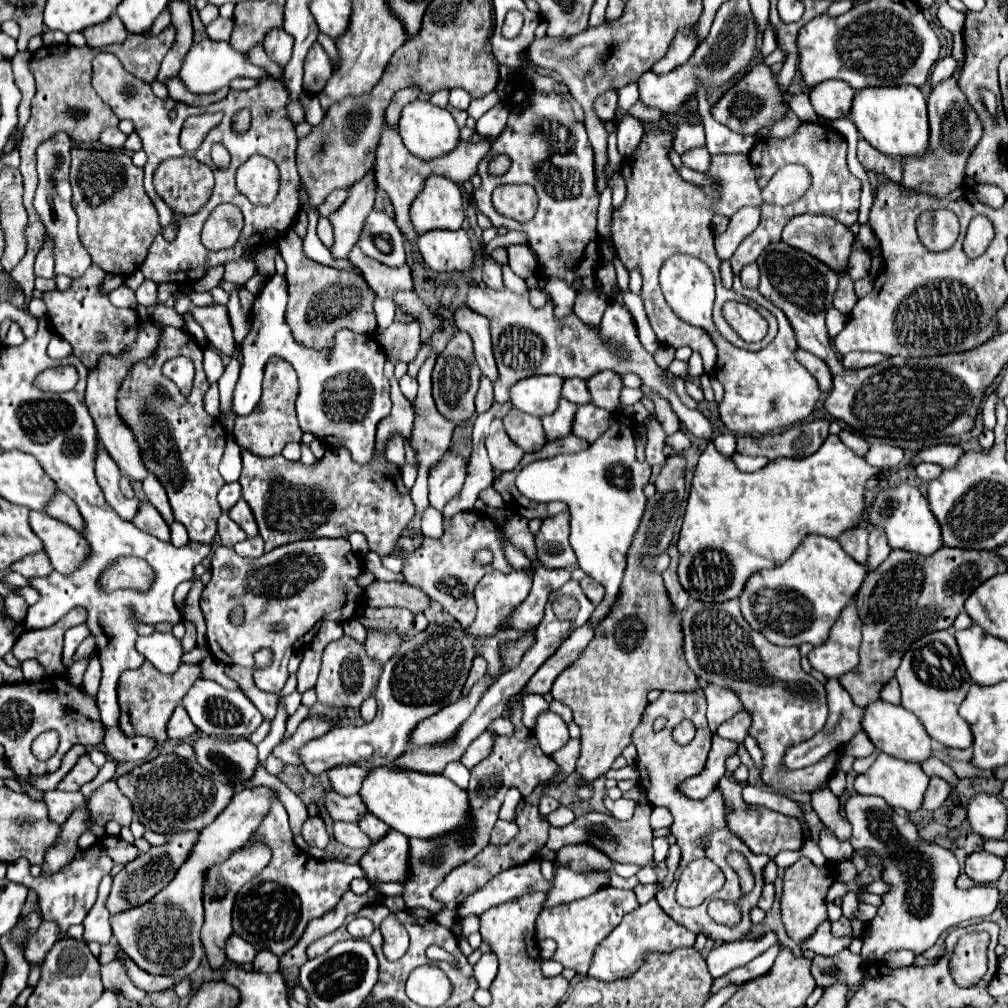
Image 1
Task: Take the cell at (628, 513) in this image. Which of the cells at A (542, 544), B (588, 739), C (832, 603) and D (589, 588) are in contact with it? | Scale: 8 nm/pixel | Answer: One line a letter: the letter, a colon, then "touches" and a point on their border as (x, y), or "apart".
A: touches (569, 540)
B: touches (626, 564)
C: apart
D: touches (600, 586)

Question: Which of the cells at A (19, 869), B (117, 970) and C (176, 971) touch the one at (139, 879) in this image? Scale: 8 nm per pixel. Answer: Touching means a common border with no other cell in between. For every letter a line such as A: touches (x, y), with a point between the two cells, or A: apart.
A: touches (132, 859)
B: apart
C: touches (166, 885)

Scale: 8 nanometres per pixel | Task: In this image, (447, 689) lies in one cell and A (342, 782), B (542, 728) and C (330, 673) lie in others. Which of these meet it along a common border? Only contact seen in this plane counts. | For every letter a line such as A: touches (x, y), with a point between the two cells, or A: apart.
A: touches (348, 765)
B: apart
C: touches (378, 679)

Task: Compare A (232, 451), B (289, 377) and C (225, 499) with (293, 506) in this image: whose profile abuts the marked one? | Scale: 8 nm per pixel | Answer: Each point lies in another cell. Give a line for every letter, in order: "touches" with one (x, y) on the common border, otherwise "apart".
A: touches (241, 463)
B: touches (259, 455)
C: touches (240, 488)

